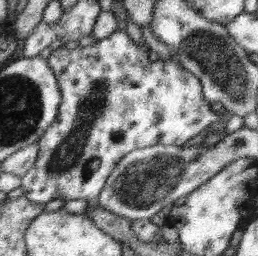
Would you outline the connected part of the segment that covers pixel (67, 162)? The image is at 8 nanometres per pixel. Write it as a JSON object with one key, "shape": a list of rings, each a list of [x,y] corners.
{"shape":[[[118,27],[109,38],[99,40],[93,46],[85,48],[76,47],[75,49],[62,48],[51,51],[46,61],[49,68],[53,71],[53,74],[55,74],[55,78],[57,78],[61,99],[55,121],[45,130],[45,134],[37,143],[39,153],[38,157],[35,159],[35,165],[31,166],[29,171],[21,177],[20,187],[23,189],[23,196],[30,199],[33,203],[44,203],[44,205],[58,199],[62,199],[64,202],[71,201],[71,199],[91,200],[99,195],[109,174],[114,170],[115,164],[123,158],[123,156],[131,154],[131,151],[140,148],[157,145],[162,145],[163,147],[181,147],[185,142],[193,139],[193,137],[199,135],[203,129],[207,129],[221,118],[220,115],[211,110],[208,103],[205,103],[199,78],[194,77],[189,71],[182,68],[178,57],[172,57],[170,59],[158,58],[155,59],[155,62],[151,63],[149,60],[149,51],[150,49],[147,45],[144,45],[142,48],[136,46],[129,35],[127,35],[125,31],[119,30]]]}

